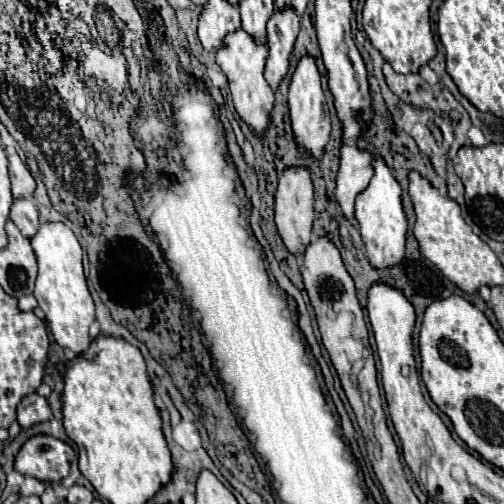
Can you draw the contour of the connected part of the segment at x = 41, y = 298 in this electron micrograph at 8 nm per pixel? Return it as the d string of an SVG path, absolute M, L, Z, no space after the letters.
M42 222L38 232L30 238L30 244L38 260L34 298L46 312L46 322L56 342L64 348L70 348L74 354L84 354L90 346L88 328L94 320L94 302L84 278L80 242L64 222Z

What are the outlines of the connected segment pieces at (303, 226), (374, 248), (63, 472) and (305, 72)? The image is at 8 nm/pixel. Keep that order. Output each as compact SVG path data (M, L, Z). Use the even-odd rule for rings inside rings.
M288 168L278 178L276 190L276 226L286 250L294 256L304 254L312 242L312 220L314 220L314 190L306 168Z
M380 156L374 162L374 170L376 174L372 176L368 188L356 200L356 220L360 224L360 234L362 234L370 264L378 270L388 270L398 266L404 260L408 224L406 224L406 214L402 210L400 184L396 182L394 174L390 172L390 168Z
M36 434L28 438L14 458L14 470L38 480L60 482L70 472L74 448L54 436Z
M312 56L300 58L300 64L292 76L292 84L288 90L288 106L290 106L290 120L292 120L292 132L294 132L296 144L306 154L320 160L324 146L330 140L330 112L328 112L328 104L324 100L324 92L320 86L320 74L316 70Z

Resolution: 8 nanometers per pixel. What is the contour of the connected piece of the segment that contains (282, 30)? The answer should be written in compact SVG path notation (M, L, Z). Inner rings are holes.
M282 10L268 20L268 64L266 64L266 80L272 90L276 90L290 68L290 56L300 30L300 18L290 10Z

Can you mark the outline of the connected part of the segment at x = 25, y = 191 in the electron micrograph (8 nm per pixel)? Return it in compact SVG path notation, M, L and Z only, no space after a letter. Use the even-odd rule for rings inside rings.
M16 152L8 154L8 170L10 170L10 182L12 182L12 194L16 198L22 196L30 196L34 194L36 182L28 170L28 166L20 160L20 156Z

